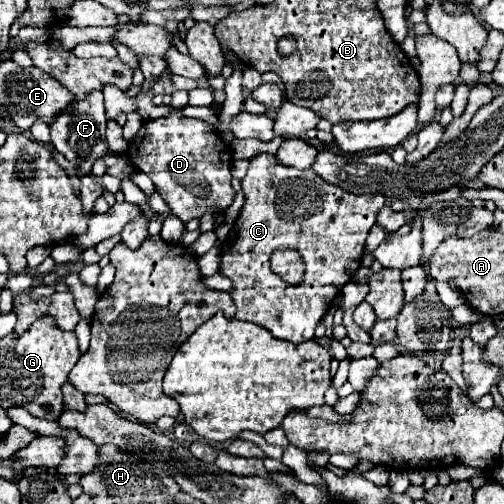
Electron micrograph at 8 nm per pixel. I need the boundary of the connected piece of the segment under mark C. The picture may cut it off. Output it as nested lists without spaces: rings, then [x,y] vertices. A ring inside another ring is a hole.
[[[256,154],[250,168],[242,178],[242,192],[246,202],[236,218],[226,242],[222,244],[220,272],[234,282],[230,292],[236,304],[236,318],[264,326],[272,336],[300,344],[314,338],[314,328],[328,312],[332,300],[340,294],[342,286],[354,278],[364,254],[364,240],[376,222],[378,210],[386,198],[382,194],[352,194],[320,180],[312,170],[288,168],[276,160],[274,154]],[[276,248],[294,248],[304,262],[304,280],[296,286],[286,284],[270,268],[270,256]]]

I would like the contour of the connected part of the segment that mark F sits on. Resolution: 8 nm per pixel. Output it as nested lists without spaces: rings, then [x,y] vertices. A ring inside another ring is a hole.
[[[90,92],[84,100],[74,100],[68,112],[60,112],[60,116],[56,116],[56,120],[52,120],[50,124],[50,142],[72,164],[82,164],[84,160],[94,162],[102,158],[108,152],[106,110],[104,110],[102,92]]]

